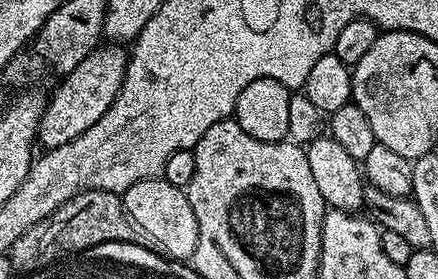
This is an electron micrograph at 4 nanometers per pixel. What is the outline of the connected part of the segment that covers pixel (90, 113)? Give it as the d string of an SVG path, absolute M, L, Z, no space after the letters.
M101 45L80 61L69 75L64 76L58 82L61 84L54 89L53 96L44 104L41 124L37 130L40 146L48 149L67 145L75 141L75 137L87 133L87 129L91 129L91 125L95 125L95 121L99 121L99 117L103 117L103 113L107 113L107 109L115 101L123 85L126 62L127 51L124 46Z

